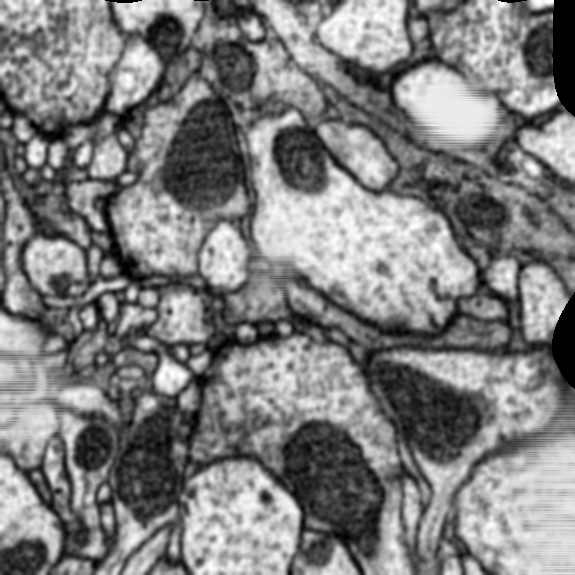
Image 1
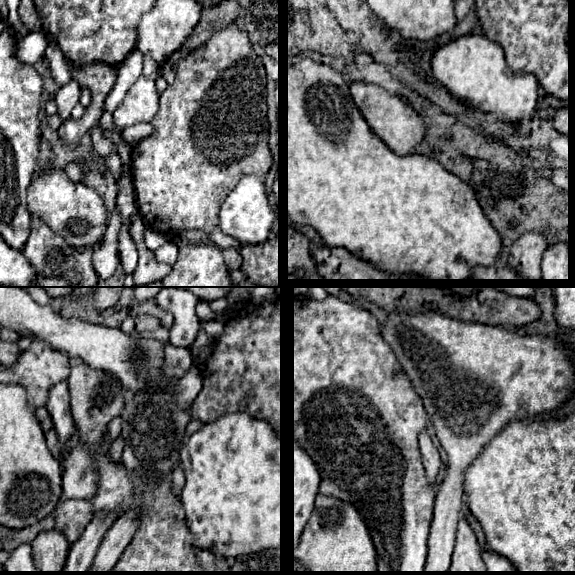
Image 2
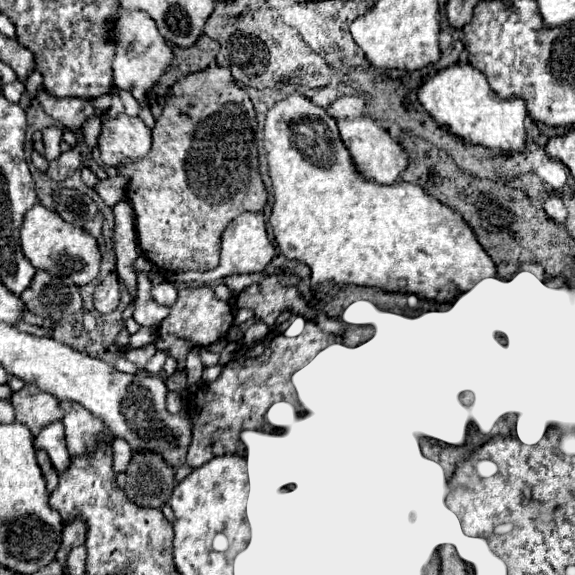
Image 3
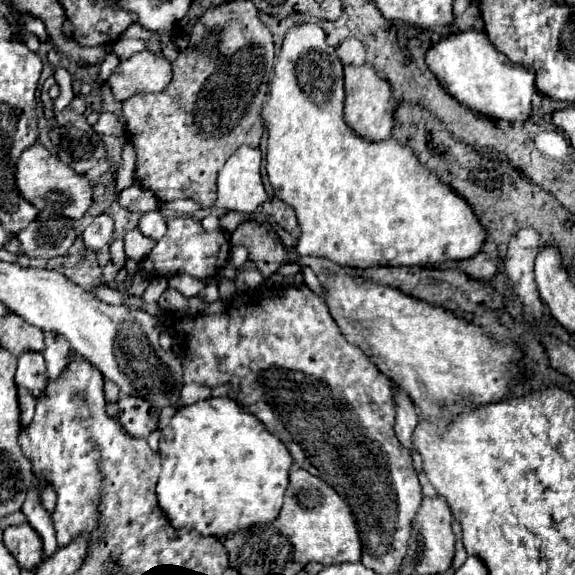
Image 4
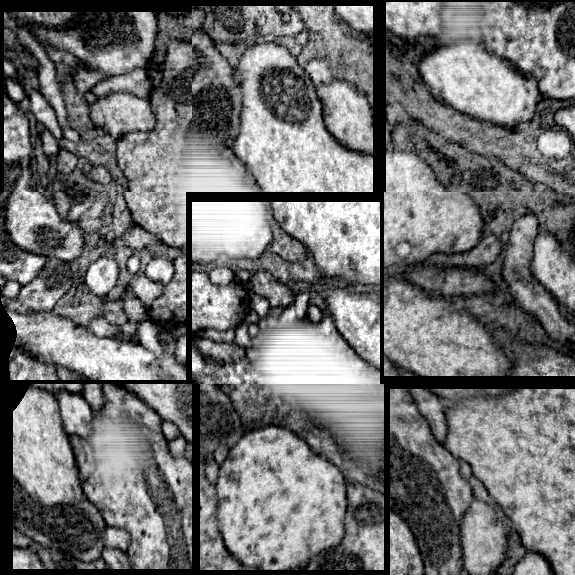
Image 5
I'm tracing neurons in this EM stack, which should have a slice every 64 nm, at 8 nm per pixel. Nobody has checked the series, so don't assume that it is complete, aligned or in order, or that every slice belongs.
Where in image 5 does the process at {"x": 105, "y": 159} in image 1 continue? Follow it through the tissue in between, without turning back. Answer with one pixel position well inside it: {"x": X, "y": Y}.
{"x": 124, "y": 113}

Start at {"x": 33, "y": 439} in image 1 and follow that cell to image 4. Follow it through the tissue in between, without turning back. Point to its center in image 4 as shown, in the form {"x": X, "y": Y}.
{"x": 16, "y": 334}

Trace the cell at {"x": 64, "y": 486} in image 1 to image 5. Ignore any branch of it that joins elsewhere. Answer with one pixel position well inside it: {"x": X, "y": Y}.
{"x": 77, "y": 412}

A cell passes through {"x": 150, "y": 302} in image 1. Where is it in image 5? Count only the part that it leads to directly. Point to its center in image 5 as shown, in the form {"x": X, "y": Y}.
{"x": 160, "y": 270}

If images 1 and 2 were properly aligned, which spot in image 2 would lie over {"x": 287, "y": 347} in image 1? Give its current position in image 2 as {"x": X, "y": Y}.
{"x": 319, "y": 309}

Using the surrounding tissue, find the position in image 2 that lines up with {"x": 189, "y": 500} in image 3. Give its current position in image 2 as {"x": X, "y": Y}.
{"x": 197, "y": 456}

